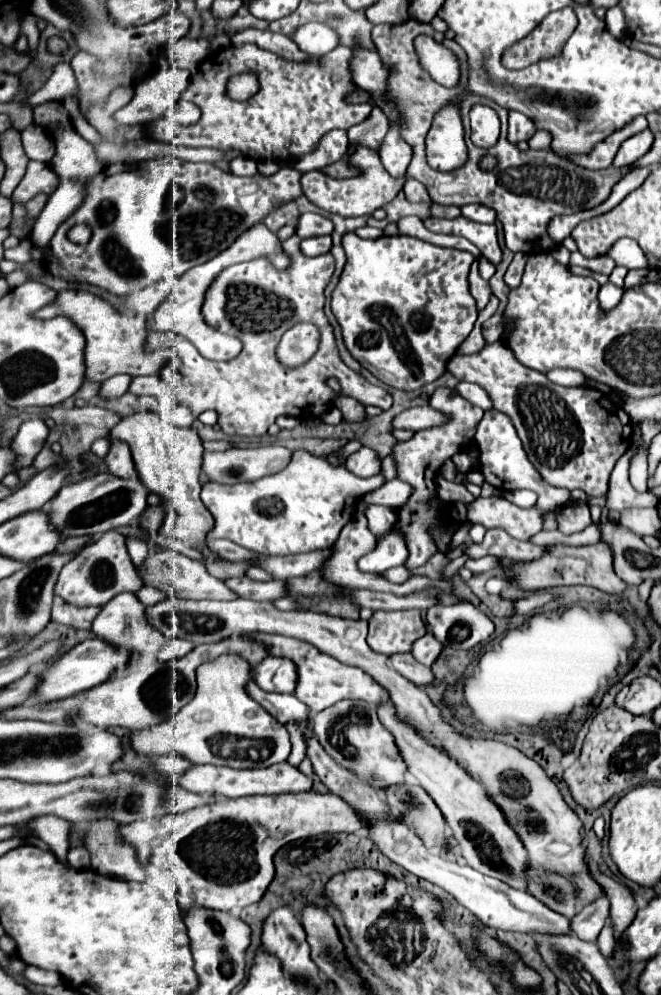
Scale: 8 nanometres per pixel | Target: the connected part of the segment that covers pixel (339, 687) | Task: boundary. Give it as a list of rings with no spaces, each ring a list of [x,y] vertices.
[[[253,632],[253,634],[241,634],[241,636],[247,636],[247,638],[253,638],[255,642],[259,642],[267,650],[269,656],[289,658],[295,664],[295,670],[297,670],[295,696],[303,704],[309,706],[311,714],[321,712],[323,708],[327,708],[333,702],[339,702],[343,698],[361,698],[361,700],[371,702],[371,704],[377,704],[381,700],[389,700],[389,694],[369,674],[365,674],[361,668],[347,666],[347,664],[339,662],[337,658],[331,658],[329,654],[323,654],[313,644],[295,640],[295,638],[287,638],[287,636],[279,636],[279,634],[265,634],[265,632]]]

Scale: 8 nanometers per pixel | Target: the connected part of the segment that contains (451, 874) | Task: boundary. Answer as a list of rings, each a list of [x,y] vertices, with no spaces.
[[[309,730],[307,732],[307,758],[313,764],[315,774],[319,776],[319,780],[339,798],[343,798],[365,822],[367,822],[367,836],[377,844],[377,848],[395,864],[403,866],[407,872],[433,882],[437,886],[441,886],[445,892],[449,892],[461,906],[465,906],[471,914],[475,914],[485,926],[489,928],[499,928],[499,930],[511,930],[511,932],[553,932],[559,930],[561,932],[569,932],[569,918],[565,918],[563,914],[551,910],[549,906],[545,906],[541,900],[533,898],[533,894],[527,894],[523,890],[515,890],[509,884],[485,876],[477,870],[473,870],[467,864],[457,864],[455,860],[447,860],[437,852],[431,852],[425,848],[425,844],[415,836],[413,830],[409,830],[407,826],[401,824],[399,818],[395,818],[389,810],[389,806],[381,800],[381,796],[377,794],[377,790],[369,784],[359,782],[359,778],[355,778],[353,772],[345,770],[343,766],[335,764],[331,756],[327,756],[327,752],[323,750],[323,746],[317,742],[315,734]]]

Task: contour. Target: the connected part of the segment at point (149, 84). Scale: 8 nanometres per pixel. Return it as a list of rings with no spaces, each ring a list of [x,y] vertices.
[[[167,68],[141,80],[133,100],[113,114],[119,124],[145,124],[169,112],[189,84],[189,70]]]

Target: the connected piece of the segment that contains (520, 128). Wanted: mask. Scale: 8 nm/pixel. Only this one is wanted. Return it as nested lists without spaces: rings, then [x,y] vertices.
[[[509,112],[509,142],[517,144],[519,140],[529,140],[535,134],[533,122],[519,114],[519,112]]]

